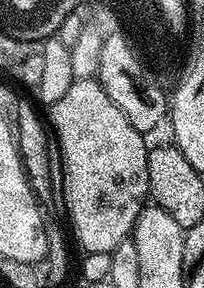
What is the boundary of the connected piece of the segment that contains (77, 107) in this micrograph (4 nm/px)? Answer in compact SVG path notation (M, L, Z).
M82 78L72 82L70 91L66 91L66 95L62 95L62 99L58 99L58 103L54 103L47 110L47 120L50 122L51 132L54 134L54 141L60 144L60 161L58 157L58 165L60 169L60 189L64 192L64 209L68 212L68 221L72 224L70 227L70 237L73 242L77 241L81 245L84 253L110 253L114 251L114 247L118 247L118 243L129 240L132 232L132 226L136 224L138 215L146 207L149 200L148 195L148 150L150 146L144 141L144 134L139 133L137 129L130 123L130 119L126 119L126 115L122 115L122 111L118 111L114 99L110 99L110 95L106 95L106 91L100 85L99 80Z

